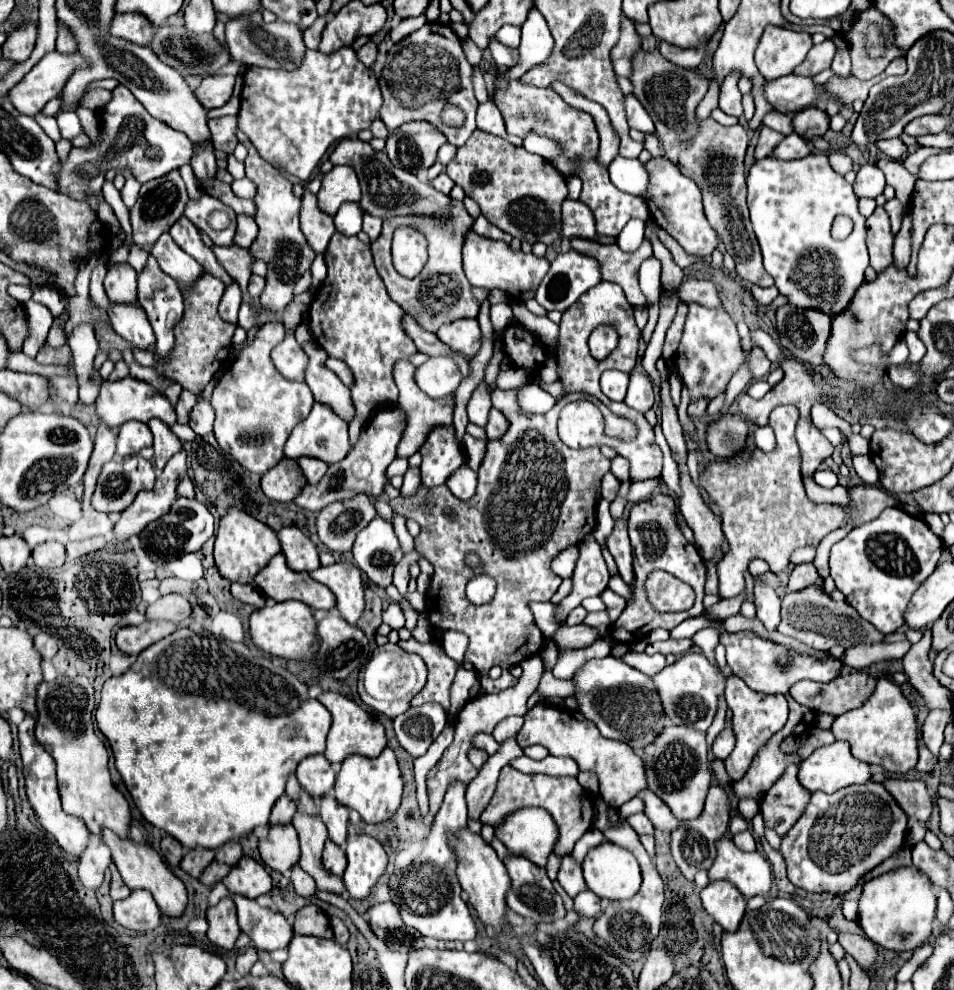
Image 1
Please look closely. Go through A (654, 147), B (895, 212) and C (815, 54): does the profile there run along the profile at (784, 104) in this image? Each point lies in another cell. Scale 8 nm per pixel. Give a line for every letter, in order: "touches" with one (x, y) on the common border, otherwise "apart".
A: apart
B: apart
C: touches (802, 75)

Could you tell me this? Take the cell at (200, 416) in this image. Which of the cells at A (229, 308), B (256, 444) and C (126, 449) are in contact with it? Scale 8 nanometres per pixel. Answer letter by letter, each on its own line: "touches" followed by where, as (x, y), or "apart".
A: apart
B: touches (214, 416)
C: apart

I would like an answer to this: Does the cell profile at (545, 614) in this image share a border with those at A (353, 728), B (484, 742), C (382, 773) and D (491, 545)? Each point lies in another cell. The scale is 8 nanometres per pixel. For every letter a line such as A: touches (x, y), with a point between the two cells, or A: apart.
A: apart
B: apart
C: apart
D: touches (534, 617)

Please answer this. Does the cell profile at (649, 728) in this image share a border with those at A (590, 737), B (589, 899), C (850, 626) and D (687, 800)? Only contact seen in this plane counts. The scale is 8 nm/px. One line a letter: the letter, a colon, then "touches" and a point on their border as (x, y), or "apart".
A: touches (608, 737)
B: apart
C: apart
D: touches (656, 737)

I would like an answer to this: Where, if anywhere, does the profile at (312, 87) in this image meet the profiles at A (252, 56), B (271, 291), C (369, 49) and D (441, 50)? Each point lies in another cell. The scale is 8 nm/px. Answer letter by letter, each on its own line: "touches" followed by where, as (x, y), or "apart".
A: touches (279, 68)
B: touches (262, 158)
C: touches (361, 61)
D: touches (381, 95)

